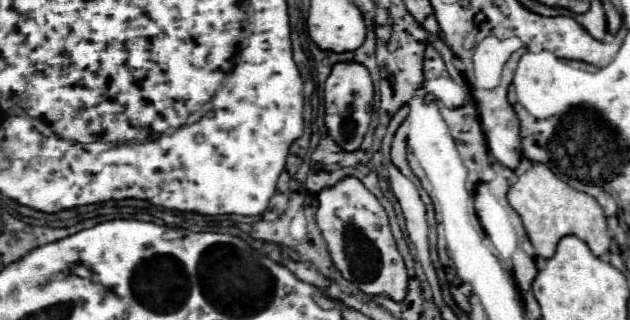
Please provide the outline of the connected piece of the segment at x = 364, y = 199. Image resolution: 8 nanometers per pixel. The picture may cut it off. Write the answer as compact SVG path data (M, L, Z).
M341 179L341 183L323 189L319 195L317 225L327 241L327 249L337 271L367 295L385 295L403 301L407 295L407 271L397 251L387 213L359 179Z

